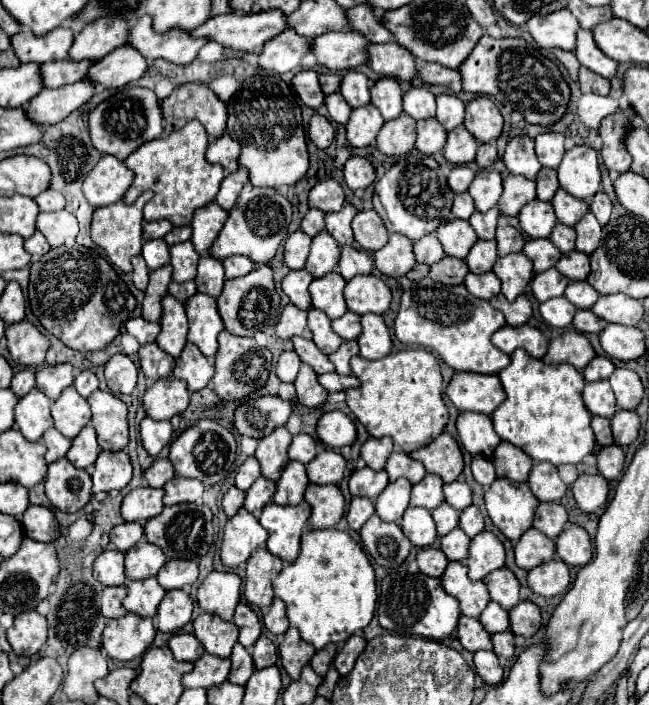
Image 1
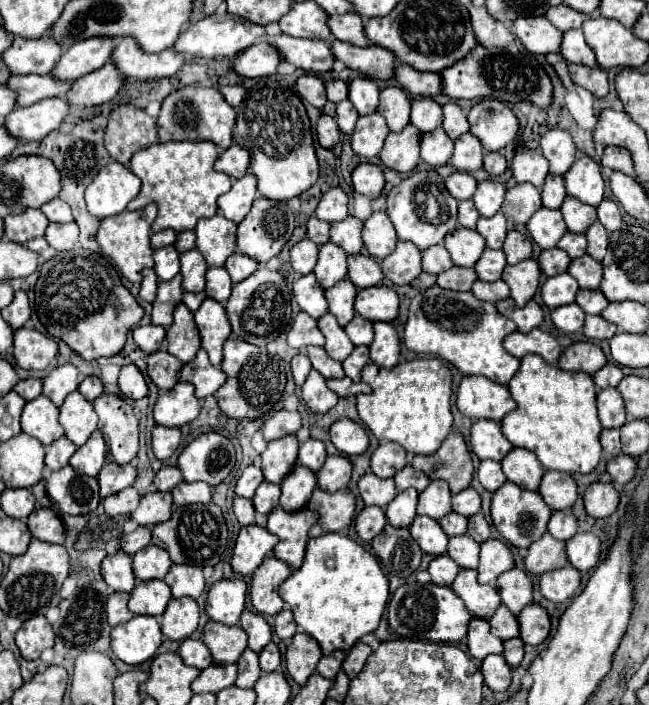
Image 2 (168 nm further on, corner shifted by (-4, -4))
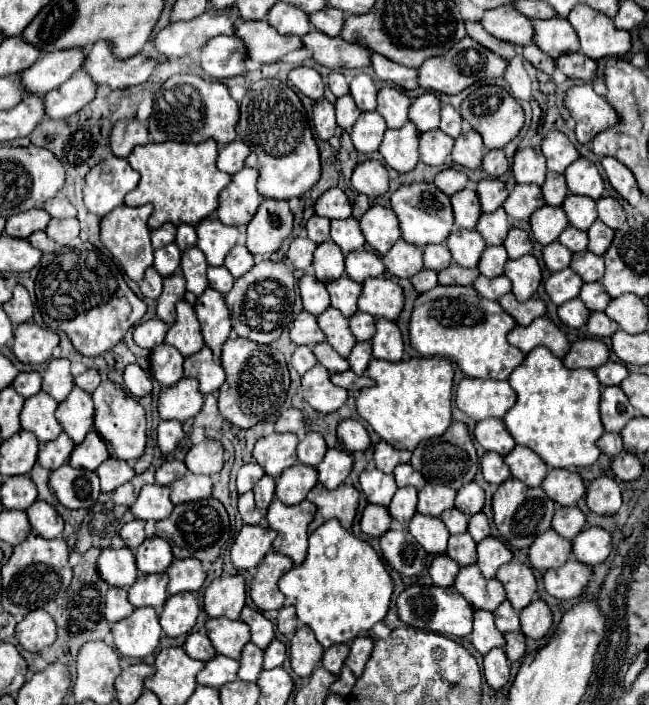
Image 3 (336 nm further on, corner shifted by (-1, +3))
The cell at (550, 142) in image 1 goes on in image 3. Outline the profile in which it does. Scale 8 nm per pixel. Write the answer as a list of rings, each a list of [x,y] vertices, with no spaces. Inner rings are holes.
[[[550,131],[546,135],[542,143],[542,153],[548,161],[548,171],[554,171],[554,173],[564,173],[566,167],[580,157],[576,147],[560,131]]]

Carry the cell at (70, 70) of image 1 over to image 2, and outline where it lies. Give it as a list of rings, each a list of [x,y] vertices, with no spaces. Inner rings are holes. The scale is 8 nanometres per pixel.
[[[47,74],[47,76],[11,76],[7,84],[11,90],[17,92],[19,106],[31,106],[43,98],[65,96],[73,82],[57,80],[53,74]]]

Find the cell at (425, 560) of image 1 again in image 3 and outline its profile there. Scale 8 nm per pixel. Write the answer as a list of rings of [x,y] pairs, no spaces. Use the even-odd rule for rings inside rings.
[[[438,555],[438,557],[432,561],[430,569],[428,569],[432,581],[434,581],[438,587],[452,587],[458,571],[460,571],[458,563],[456,563],[454,559],[450,559],[448,555]]]

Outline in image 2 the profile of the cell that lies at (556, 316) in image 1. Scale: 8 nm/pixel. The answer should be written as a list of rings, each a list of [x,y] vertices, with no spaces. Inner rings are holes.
[[[567,304],[567,306],[559,306],[559,308],[551,310],[551,320],[561,332],[573,334],[583,328],[585,314],[577,304]]]

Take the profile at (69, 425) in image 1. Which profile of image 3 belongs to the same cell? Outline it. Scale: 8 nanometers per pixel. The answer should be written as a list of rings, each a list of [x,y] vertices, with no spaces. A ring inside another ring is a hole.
[[[74,387],[68,399],[58,405],[56,419],[74,443],[84,441],[86,433],[94,425],[94,407],[90,393],[82,391],[80,387]]]

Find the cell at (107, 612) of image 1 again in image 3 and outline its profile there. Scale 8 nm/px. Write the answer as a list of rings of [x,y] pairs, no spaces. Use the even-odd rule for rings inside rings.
[[[110,587],[106,593],[106,619],[110,623],[116,623],[116,621],[132,615],[132,611],[134,611],[134,607],[128,601],[126,589]]]

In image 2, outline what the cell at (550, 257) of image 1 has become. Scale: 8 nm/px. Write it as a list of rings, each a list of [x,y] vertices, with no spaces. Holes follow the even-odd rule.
[[[547,248],[547,250],[541,250],[541,254],[539,254],[539,268],[547,276],[565,272],[569,262],[571,262],[571,258],[567,256],[567,252],[563,252],[559,248]]]

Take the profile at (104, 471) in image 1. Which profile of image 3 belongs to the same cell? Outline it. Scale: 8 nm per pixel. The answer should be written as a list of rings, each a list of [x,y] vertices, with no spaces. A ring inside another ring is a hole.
[[[108,459],[98,467],[98,477],[100,477],[100,487],[104,493],[112,493],[120,485],[128,483],[136,473],[130,463],[124,463],[120,459]]]

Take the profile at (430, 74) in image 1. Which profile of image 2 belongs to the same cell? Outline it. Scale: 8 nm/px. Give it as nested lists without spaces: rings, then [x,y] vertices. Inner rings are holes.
[[[399,64],[395,68],[395,80],[403,90],[411,96],[439,96],[441,94],[441,76],[435,72],[419,72],[407,64]]]

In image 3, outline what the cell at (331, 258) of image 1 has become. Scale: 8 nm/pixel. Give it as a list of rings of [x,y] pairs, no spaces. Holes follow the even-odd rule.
[[[334,241],[320,243],[314,261],[312,261],[314,273],[322,283],[330,283],[334,279],[340,279],[344,275],[344,253]]]

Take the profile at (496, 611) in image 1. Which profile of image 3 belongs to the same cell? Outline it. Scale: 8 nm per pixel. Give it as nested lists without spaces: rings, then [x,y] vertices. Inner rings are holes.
[[[504,601],[504,603],[494,611],[494,617],[496,617],[496,627],[498,627],[498,631],[502,631],[502,633],[520,631],[520,615],[518,615],[518,611],[516,611],[508,601]]]

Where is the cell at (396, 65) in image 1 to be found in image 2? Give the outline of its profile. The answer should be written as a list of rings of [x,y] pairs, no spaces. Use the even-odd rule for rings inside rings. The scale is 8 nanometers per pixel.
[[[333,40],[333,52],[337,60],[341,60],[347,68],[365,74],[367,78],[391,80],[395,76],[397,60],[393,52],[387,52],[387,48],[379,46],[359,48],[355,44]]]

